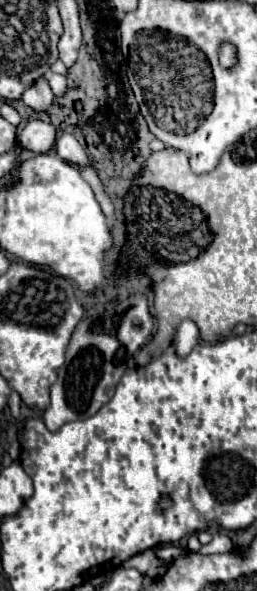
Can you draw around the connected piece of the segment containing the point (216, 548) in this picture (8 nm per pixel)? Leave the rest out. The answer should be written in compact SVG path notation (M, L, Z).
M219 532L213 536L210 543L203 545L203 548L199 550L200 554L223 554L231 551L234 548L232 540L223 532Z

